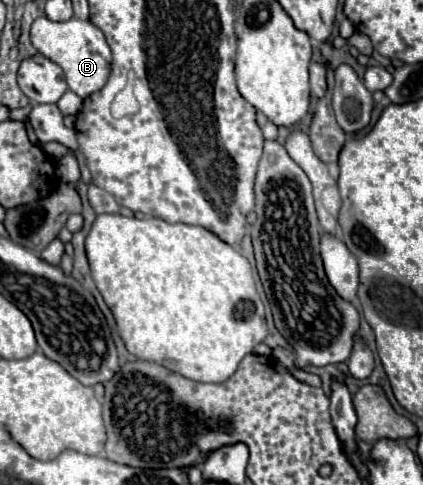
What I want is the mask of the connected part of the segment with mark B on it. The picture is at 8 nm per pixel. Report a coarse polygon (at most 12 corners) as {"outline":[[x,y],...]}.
{"outline":[[38,17],[32,45],[82,99],[108,81],[112,53],[92,21]]}

